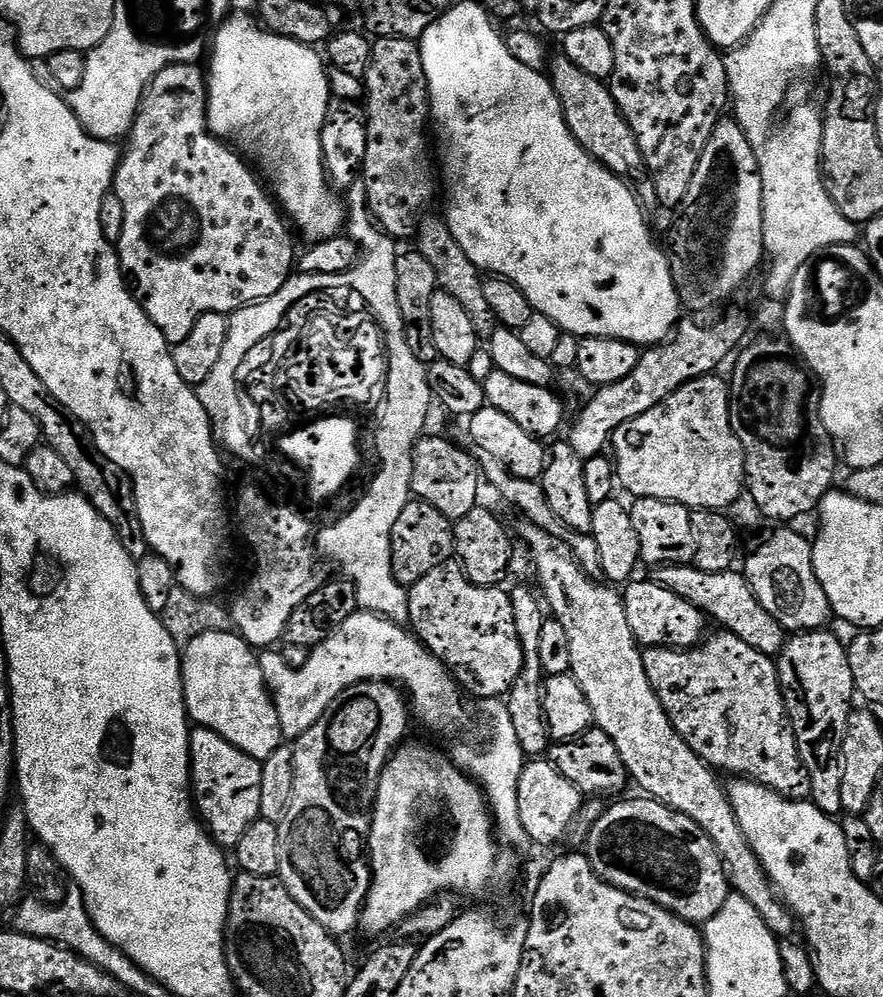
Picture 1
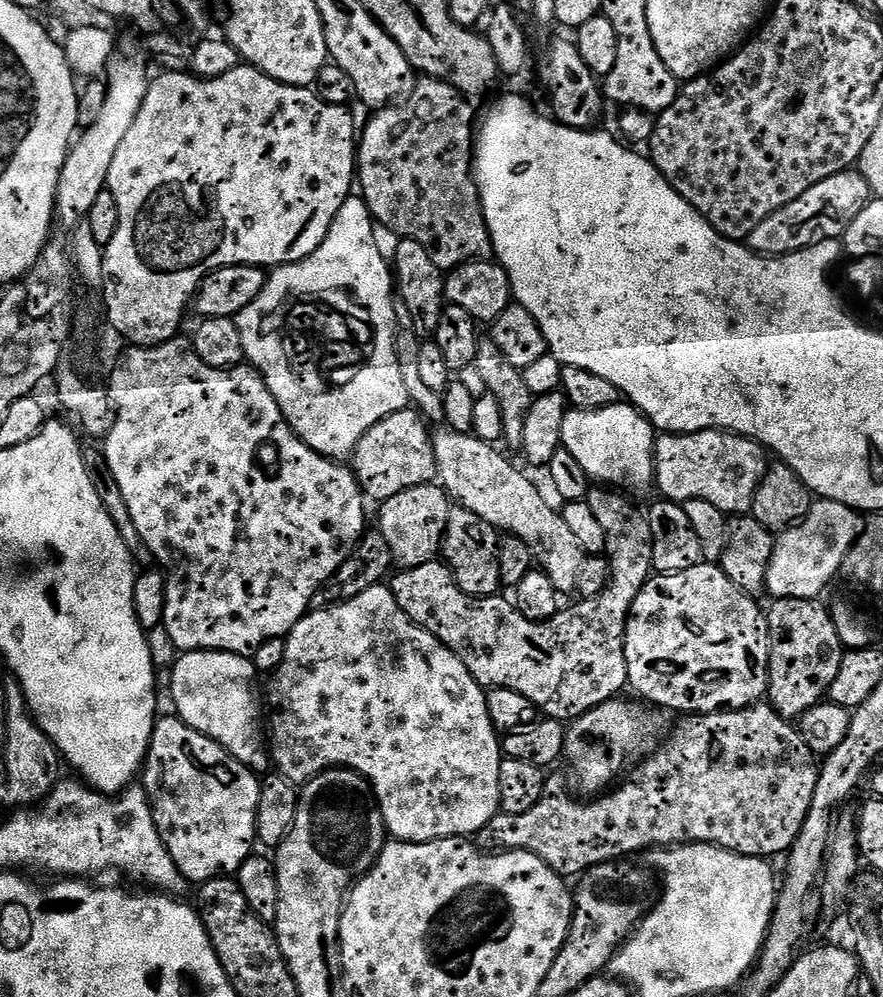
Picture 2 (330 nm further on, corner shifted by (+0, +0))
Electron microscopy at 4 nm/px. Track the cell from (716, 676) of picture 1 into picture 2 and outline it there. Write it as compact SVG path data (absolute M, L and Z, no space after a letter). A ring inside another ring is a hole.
M757 702L751 704L748 708L734 708L731 710L721 710L719 712L709 712L707 714L688 714L685 715L683 718L677 719L680 720L676 724L676 729L673 730L672 733L667 736L666 739L653 751L651 754L643 757L627 773L626 779L623 782L617 783L615 787L611 790L595 797L595 798L579 798L580 800L575 800L574 797L568 793L568 788L564 785L564 780L560 776L552 776L549 775L547 779L544 781L544 797L538 802L538 806L532 807L531 810L526 810L526 814L506 814L505 812L499 811L496 813L494 818L490 818L490 822L486 822L486 826L482 826L482 830L476 833L474 840L479 847L485 850L503 850L505 852L532 852L538 858L542 858L542 862L546 862L546 866L550 866L558 875L565 877L565 878L576 878L579 877L587 868L593 868L595 864L606 864L609 862L616 862L619 861L621 858L632 858L635 852L640 852L643 848L656 848L655 850L668 850L671 849L673 846L671 844L684 844L683 846L715 846L717 848L725 848L726 850L730 850L731 852L735 852L738 856L758 856L761 858L768 858L767 856L776 856L779 854L787 853L788 849L792 847L792 844L798 838L798 834L802 830L802 822L806 822L806 814L810 814L810 802L814 798L814 786L816 785L816 774L818 771L818 760L817 757L812 753L812 751L806 746L806 742L800 736L799 731L795 727L792 728L787 719L785 717L779 716L776 713L775 708L772 707L771 703L768 702Z

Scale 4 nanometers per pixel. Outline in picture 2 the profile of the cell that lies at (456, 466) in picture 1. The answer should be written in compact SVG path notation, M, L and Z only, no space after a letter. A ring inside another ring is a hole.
M405 410L382 418L378 426L370 426L350 457L350 467L356 473L360 490L369 501L383 502L410 490L414 486L431 484L437 479L432 436L424 416L416 410Z

